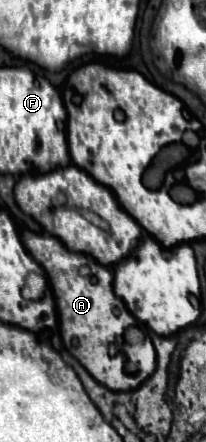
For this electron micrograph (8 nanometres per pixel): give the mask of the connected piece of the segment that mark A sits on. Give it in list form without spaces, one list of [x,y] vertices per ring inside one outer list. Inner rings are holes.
[[[24,230],[22,238],[24,238],[24,244],[28,246],[28,252],[46,270],[46,276],[58,306],[60,334],[62,334],[62,342],[66,350],[106,388],[114,392],[136,390],[144,380],[148,380],[154,374],[156,350],[152,346],[150,336],[146,336],[148,328],[142,326],[128,312],[124,302],[114,294],[112,270],[96,264],[96,260],[86,254],[70,252],[54,236],[42,236],[42,234]],[[130,326],[136,326],[142,330],[144,338],[140,340],[140,344],[118,342],[118,336],[124,336]],[[114,340],[116,340],[116,348],[114,348]]]

